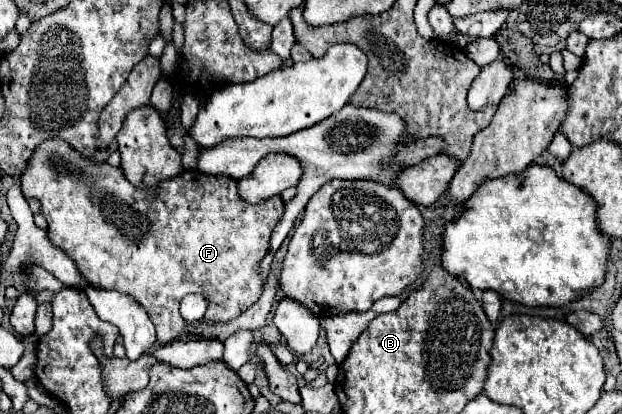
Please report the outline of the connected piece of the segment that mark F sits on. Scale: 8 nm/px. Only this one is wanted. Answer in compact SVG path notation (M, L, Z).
M45 141L39 145L21 175L21 189L27 199L37 197L41 201L51 243L75 261L79 273L91 287L121 291L145 307L157 329L157 345L195 337L193 329L197 323L185 321L179 313L185 295L197 293L205 297L207 311L201 321L207 323L227 323L261 297L265 285L259 273L261 261L269 253L269 237L283 217L283 201L279 195L253 205L239 197L235 179L205 175L197 169L161 181L155 191L147 187L137 189L125 179L121 167L111 167L109 163L95 165L65 141Z

